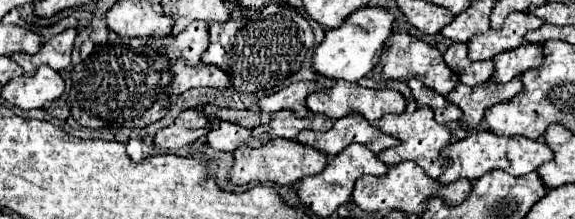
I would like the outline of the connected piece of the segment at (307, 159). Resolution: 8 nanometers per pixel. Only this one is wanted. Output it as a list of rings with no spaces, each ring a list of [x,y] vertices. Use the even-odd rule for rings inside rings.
[[[271,139],[269,143],[261,145],[259,149],[251,147],[239,147],[233,151],[233,167],[229,173],[229,183],[231,185],[249,185],[249,183],[273,183],[273,185],[283,185],[291,187],[297,181],[301,181],[307,175],[317,175],[325,169],[327,157],[311,147],[305,147],[297,141],[287,141],[287,139]]]

